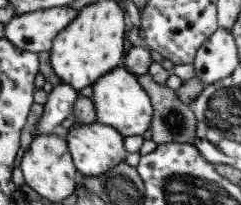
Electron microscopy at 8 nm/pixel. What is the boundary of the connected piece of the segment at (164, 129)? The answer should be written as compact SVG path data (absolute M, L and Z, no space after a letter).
M147 75L136 76L152 106L151 140L156 144L188 143L195 138L196 120L191 105L184 105L174 91L155 84Z

